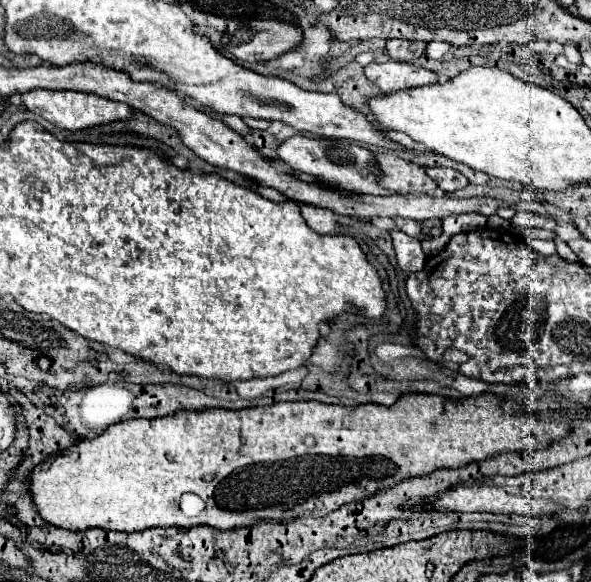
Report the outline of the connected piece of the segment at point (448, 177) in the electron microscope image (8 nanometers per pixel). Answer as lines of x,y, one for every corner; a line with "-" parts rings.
428,167
428,169
426,169
426,175
428,175
430,179
434,179
436,185
438,185
442,191
446,191
446,193
458,191
458,189
462,189
462,187
468,185
468,179
466,179
460,171
448,169
448,167

